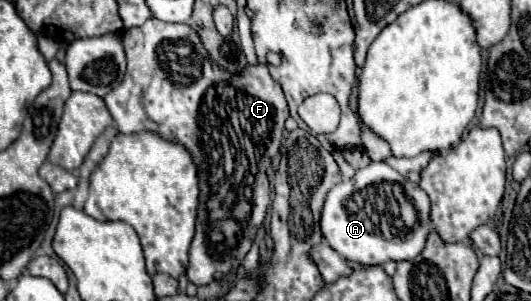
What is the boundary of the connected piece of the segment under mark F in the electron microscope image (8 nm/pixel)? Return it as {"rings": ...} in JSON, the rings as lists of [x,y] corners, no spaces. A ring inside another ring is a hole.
{"rings":[[[150,18],[142,26],[122,30],[120,40],[126,52],[128,70],[122,84],[104,96],[118,132],[136,134],[148,130],[168,142],[182,144],[190,152],[198,172],[200,204],[186,276],[194,284],[210,284],[210,278],[234,284],[236,270],[246,258],[270,204],[270,182],[266,170],[280,150],[284,122],[288,118],[284,92],[280,84],[272,80],[264,64],[248,64],[238,74],[230,74],[214,64],[198,34],[188,24],[170,26],[170,22]]]}

